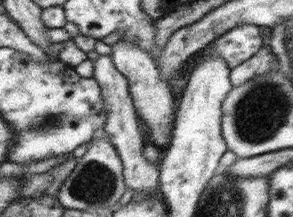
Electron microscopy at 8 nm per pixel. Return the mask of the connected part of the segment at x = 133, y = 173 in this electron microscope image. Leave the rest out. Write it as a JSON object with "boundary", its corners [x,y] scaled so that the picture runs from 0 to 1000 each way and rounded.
{"boundary":[[[341,253],[321,281],[321,350],[341,392],[348,461],[362,479],[362,571],[348,590],[369,613],[365,645],[392,673],[392,691],[420,751],[420,829],[437,871],[498,894],[546,885],[543,765],[536,751],[502,747],[488,719],[488,687],[502,677],[495,622],[481,599],[481,558],[454,484],[440,419],[437,364],[396,313],[375,253]]]}

